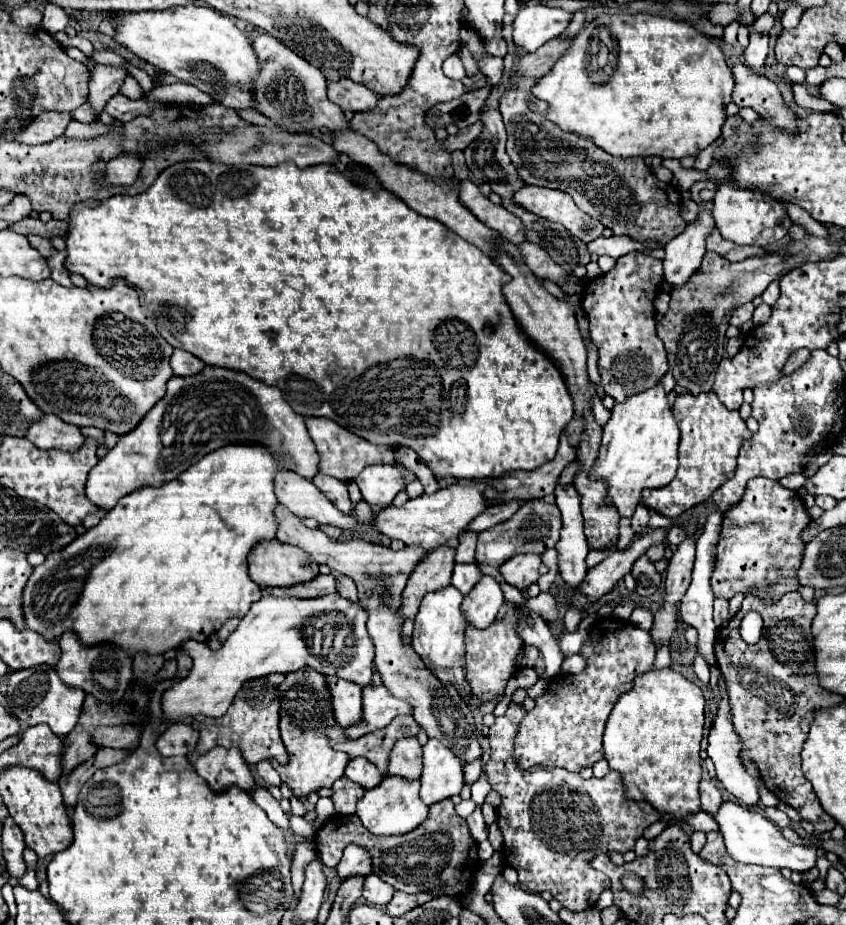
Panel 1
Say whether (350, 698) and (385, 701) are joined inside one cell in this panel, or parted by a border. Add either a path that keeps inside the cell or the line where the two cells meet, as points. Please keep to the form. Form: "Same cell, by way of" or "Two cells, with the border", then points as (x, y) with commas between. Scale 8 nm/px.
Two cells, with the border (344, 730), (351, 729), (353, 726), (362, 724), (363, 688)

